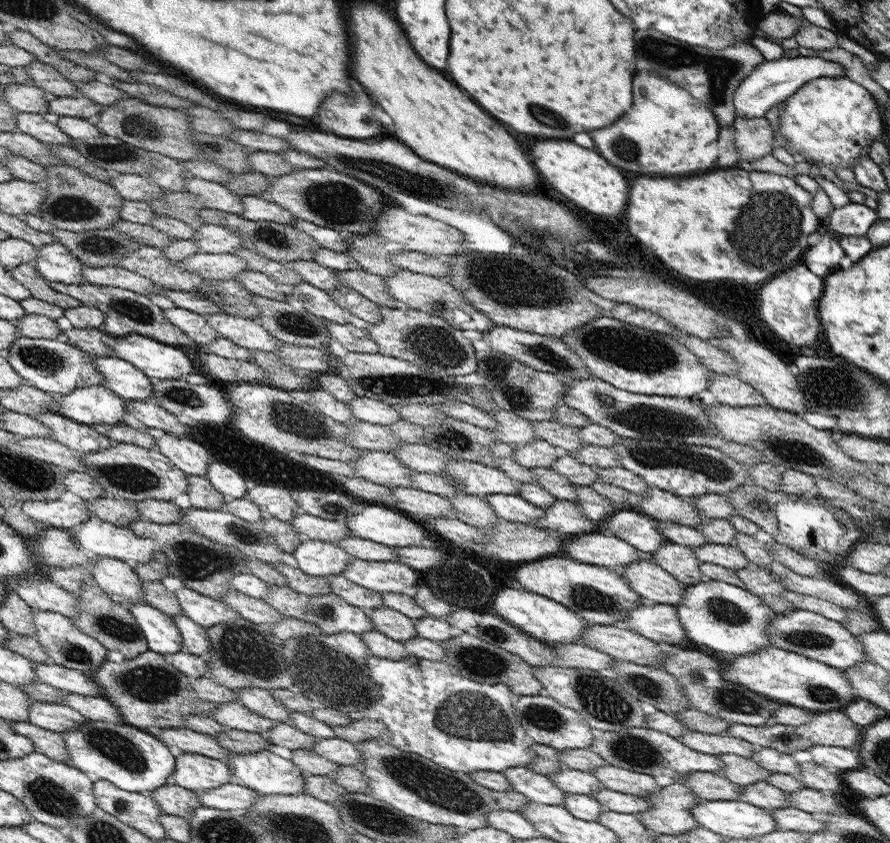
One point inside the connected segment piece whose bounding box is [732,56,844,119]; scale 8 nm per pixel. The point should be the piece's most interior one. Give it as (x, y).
(771, 83)

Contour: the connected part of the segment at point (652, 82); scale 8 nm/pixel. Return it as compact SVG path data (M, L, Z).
M637 72L631 80L631 92L633 92L633 104L621 118L617 118L607 128L589 132L595 148L607 162L629 172L673 172L673 174L655 174L655 176L681 176L681 172L707 170L715 164L715 156L717 156L715 138L719 126L711 110L703 106L702 100L695 100L695 97L683 88L671 84L669 80L653 72Z

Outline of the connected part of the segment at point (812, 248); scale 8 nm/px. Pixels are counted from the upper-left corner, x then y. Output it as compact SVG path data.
M831 232L819 233L819 242L807 246L801 256L801 263L809 272L823 278L831 271L839 269L839 260L844 255L842 248Z

